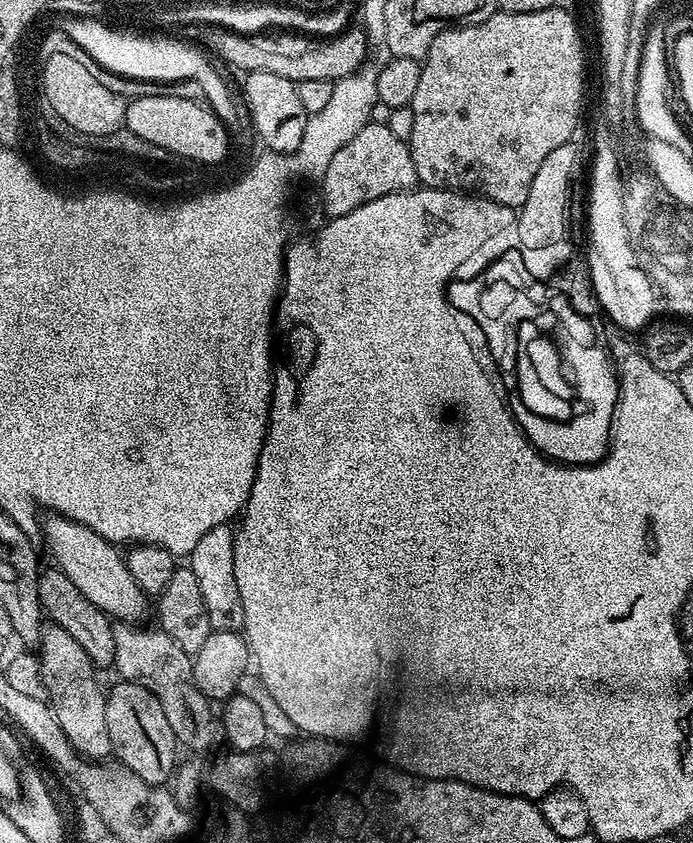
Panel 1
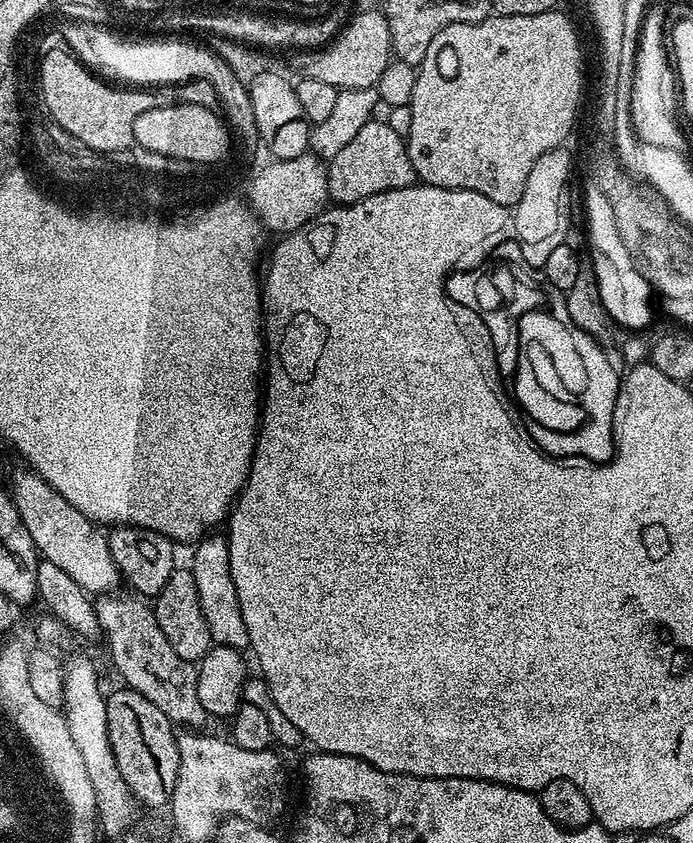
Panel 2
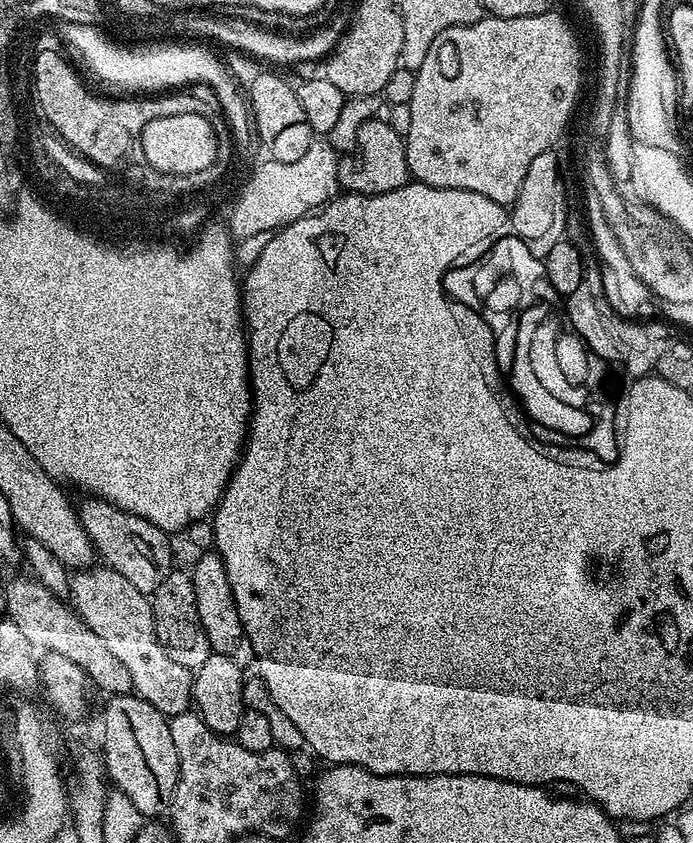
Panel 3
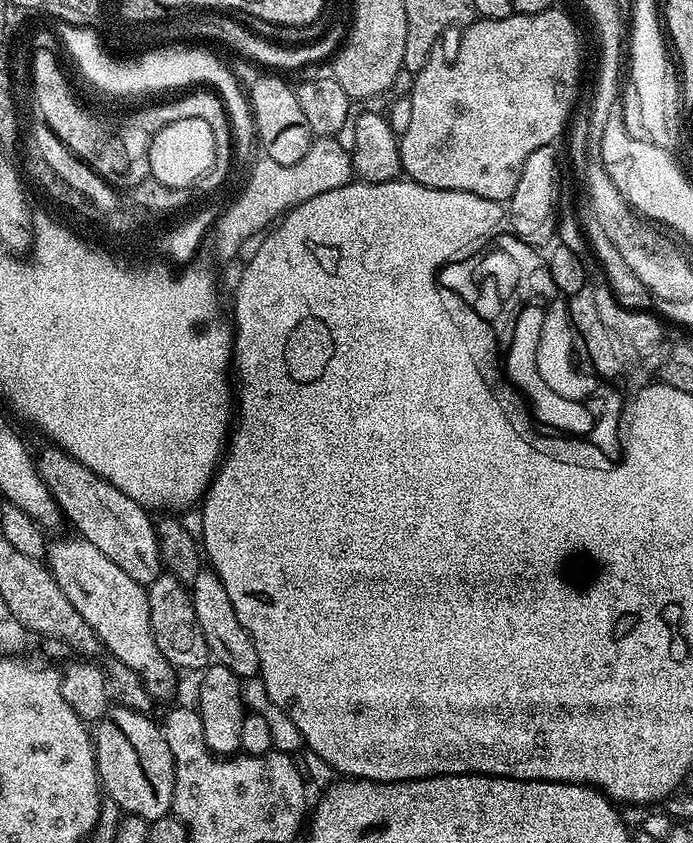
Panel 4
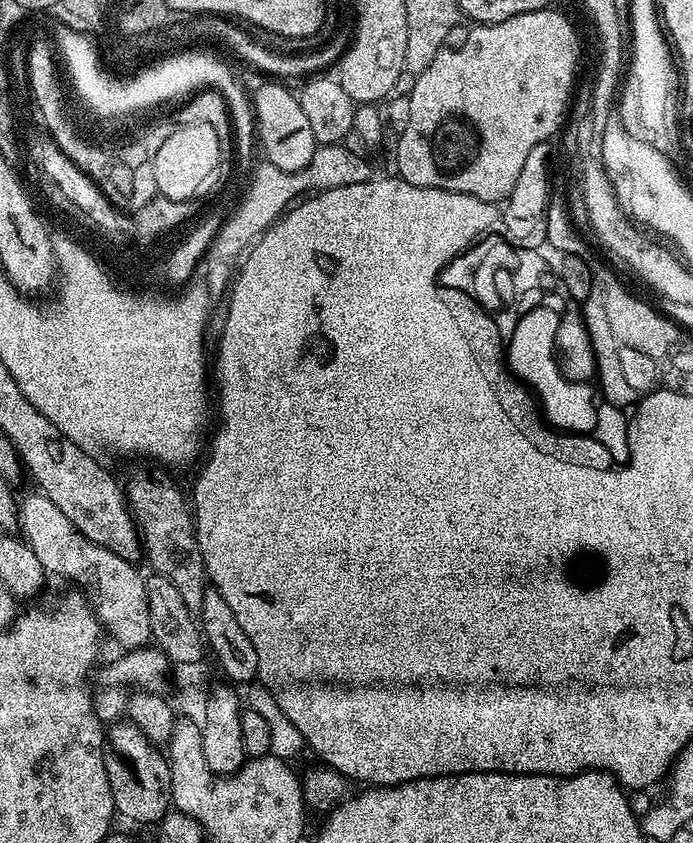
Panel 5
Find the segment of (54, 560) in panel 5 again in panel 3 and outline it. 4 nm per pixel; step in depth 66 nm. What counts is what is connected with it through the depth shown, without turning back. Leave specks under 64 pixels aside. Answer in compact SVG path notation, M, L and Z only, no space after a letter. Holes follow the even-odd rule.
M88 566L71 573L68 590L72 607L86 622L86 626L94 630L102 642L106 642L106 647L116 655L118 662L126 666L135 695L150 702L154 710L165 714L189 711L192 704L193 669L174 662L174 658L170 658L170 654L166 654L158 642L151 599L143 596L112 568L96 567Z

